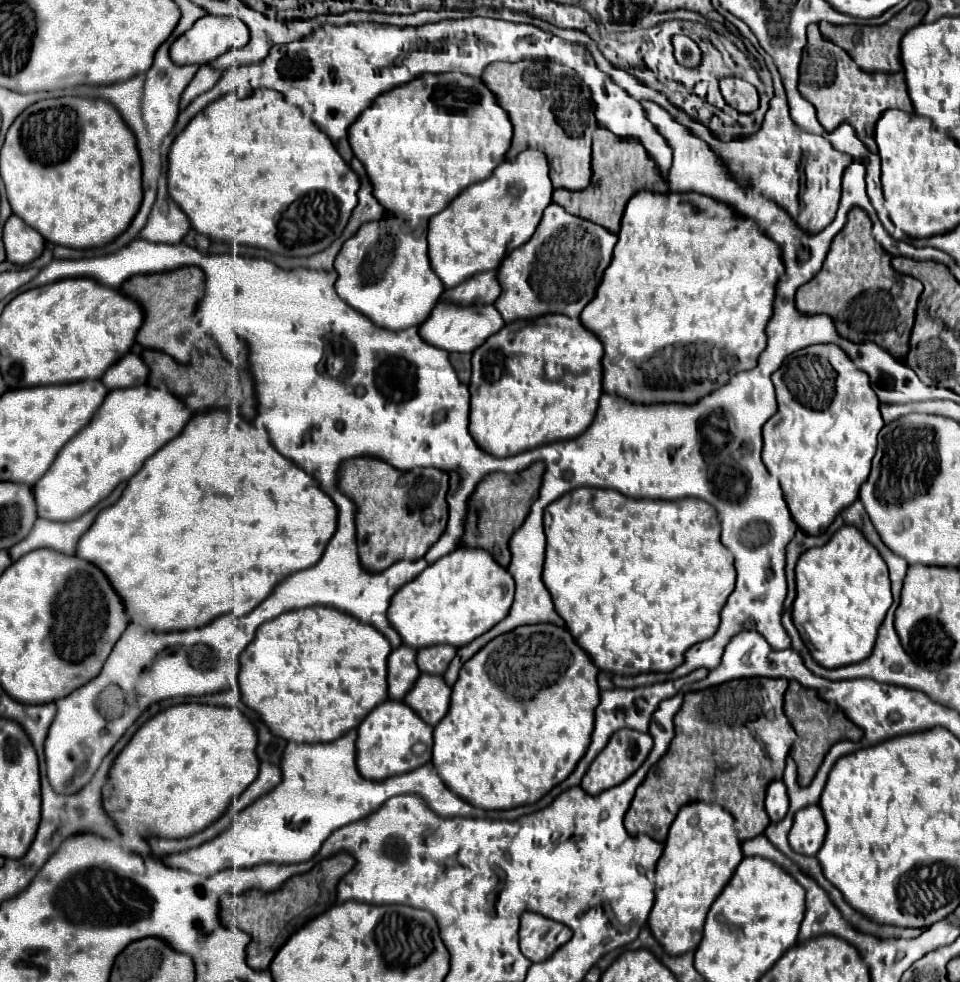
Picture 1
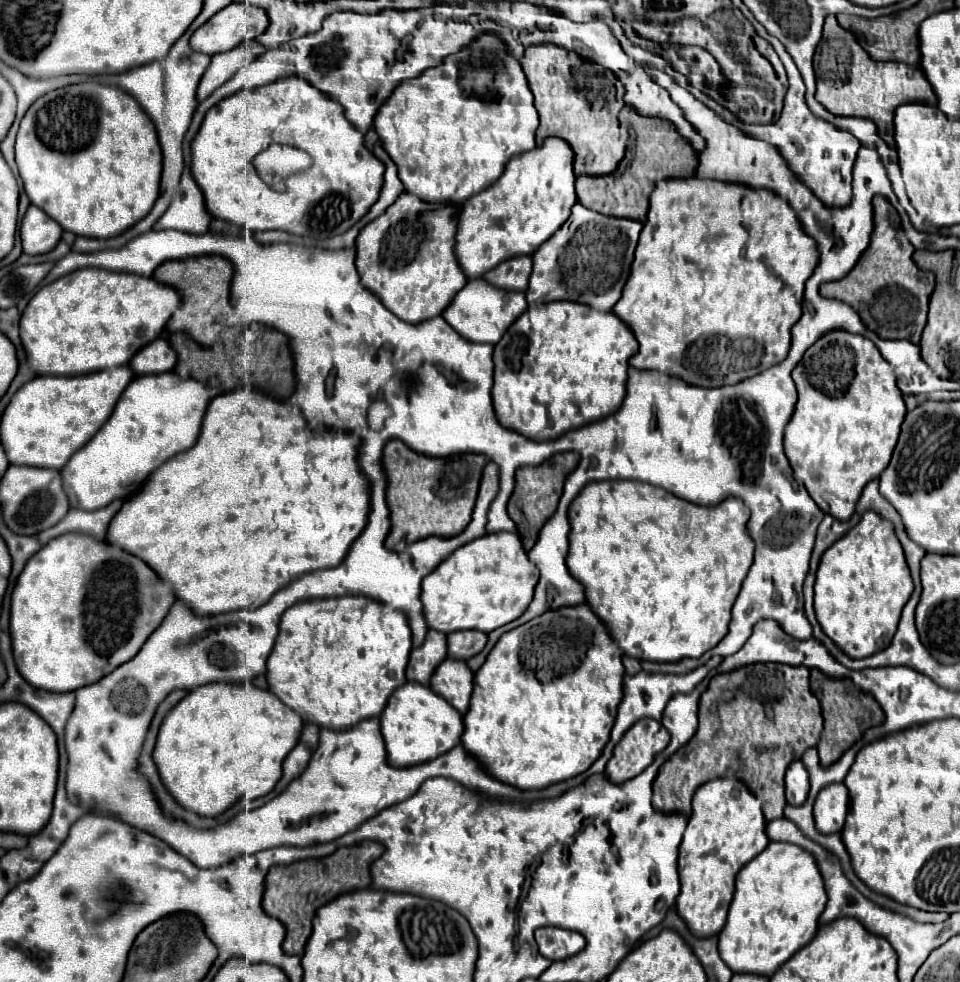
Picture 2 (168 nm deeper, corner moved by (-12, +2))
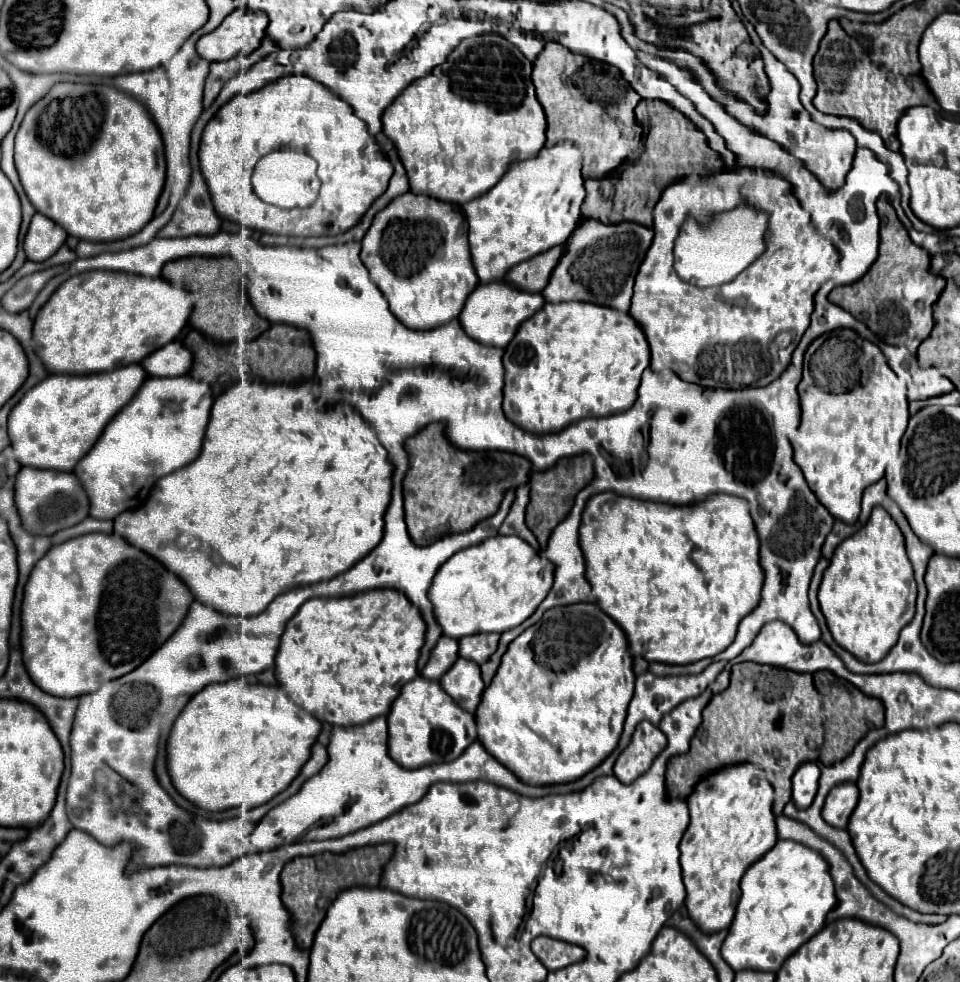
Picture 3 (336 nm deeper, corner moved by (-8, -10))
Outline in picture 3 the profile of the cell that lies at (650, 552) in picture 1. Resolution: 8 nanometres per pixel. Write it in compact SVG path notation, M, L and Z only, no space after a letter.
M612 491L598 493L588 501L588 507L584 509L582 525L580 525L580 543L586 557L586 579L592 585L598 605L624 629L630 643L630 651L634 655L642 655L648 661L686 665L686 663L694 663L694 661L722 653L734 641L738 623L760 603L760 589L764 583L764 569L760 565L760 539L758 539L754 521L750 517L748 501L742 497L716 493L716 495L702 497L692 505L670 505L670 503L654 503L654 501L624 497Z

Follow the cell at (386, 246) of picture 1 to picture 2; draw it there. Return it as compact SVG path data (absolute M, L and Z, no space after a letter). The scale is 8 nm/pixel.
M402 193L394 205L368 223L356 237L360 283L406 323L416 325L442 315L454 295L466 285L466 277L454 257L456 213L452 211L458 211L458 207L444 205L436 209L410 193Z

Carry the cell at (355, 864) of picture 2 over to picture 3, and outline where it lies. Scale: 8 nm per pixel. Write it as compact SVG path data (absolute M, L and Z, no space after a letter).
M392 843L366 845L358 849L350 849L346 853L320 853L312 857L296 857L282 871L282 901L292 913L294 919L294 937L302 949L308 949L314 941L314 933L318 931L328 905L336 899L336 895L344 889L366 885L376 887L382 877L384 865L390 861L394 853Z

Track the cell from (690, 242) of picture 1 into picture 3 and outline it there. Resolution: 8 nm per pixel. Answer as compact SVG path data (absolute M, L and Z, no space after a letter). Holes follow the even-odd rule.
M736 167L730 171L720 171L712 175L688 175L670 187L664 189L656 209L654 209L654 241L648 249L644 263L636 275L636 287L632 297L630 315L642 325L650 349L654 371L672 369L680 379L714 389L744 389L744 387L764 387L778 379L784 369L790 365L792 353L798 347L804 331L810 325L810 315L814 311L814 295L826 283L834 269L840 263L840 253L828 239L824 239L810 221L810 215L800 207L798 199L792 193L792 185L772 171ZM742 199L748 199L762 211L768 211L770 225L766 243L768 249L764 255L746 267L732 283L724 287L700 289L684 283L672 271L672 243L676 239L676 231L680 223L684 223L686 215L696 215L698 219L708 217L712 211L724 211L736 207Z

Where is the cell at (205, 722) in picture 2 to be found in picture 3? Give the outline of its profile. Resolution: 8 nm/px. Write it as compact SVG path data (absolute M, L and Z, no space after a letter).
M236 677L224 683L210 683L190 699L170 731L168 773L180 795L184 795L200 809L252 809L268 803L292 783L292 779L310 759L310 749L316 743L320 731L322 723L292 703L280 685L248 683L244 677Z

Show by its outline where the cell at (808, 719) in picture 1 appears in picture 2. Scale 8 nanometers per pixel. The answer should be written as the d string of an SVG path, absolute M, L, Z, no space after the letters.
M812 669L810 675L812 675L810 691L818 697L822 717L824 717L824 729L822 729L822 737L820 737L816 749L820 755L820 765L828 767L828 765L836 763L842 757L842 753L848 747L852 747L854 741L858 741L862 737L862 733L866 729L880 725L884 721L884 713L878 707L878 703L870 695L858 691L858 687L850 679L830 679L816 669Z

